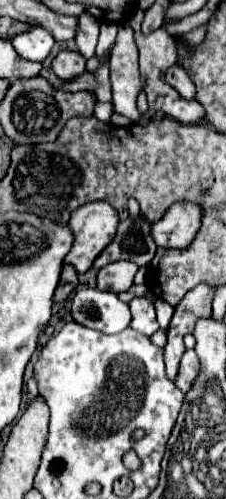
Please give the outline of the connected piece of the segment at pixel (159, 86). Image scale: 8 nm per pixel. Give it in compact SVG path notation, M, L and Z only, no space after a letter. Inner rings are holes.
M155 30L149 36L145 36L143 32L135 32L135 42L139 48L139 64L141 64L141 82L143 82L143 90L147 94L149 100L149 108L159 110L175 120L179 120L181 124L199 124L205 120L205 112L203 108L197 104L197 100L183 100L175 88L171 88L165 82L165 70L169 66L173 66L177 62L177 46L175 40L171 36L167 36L165 30Z

